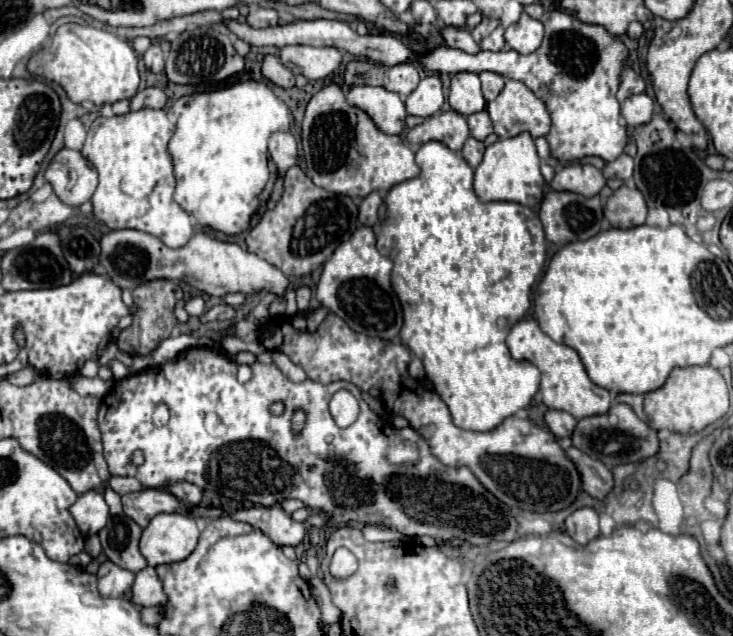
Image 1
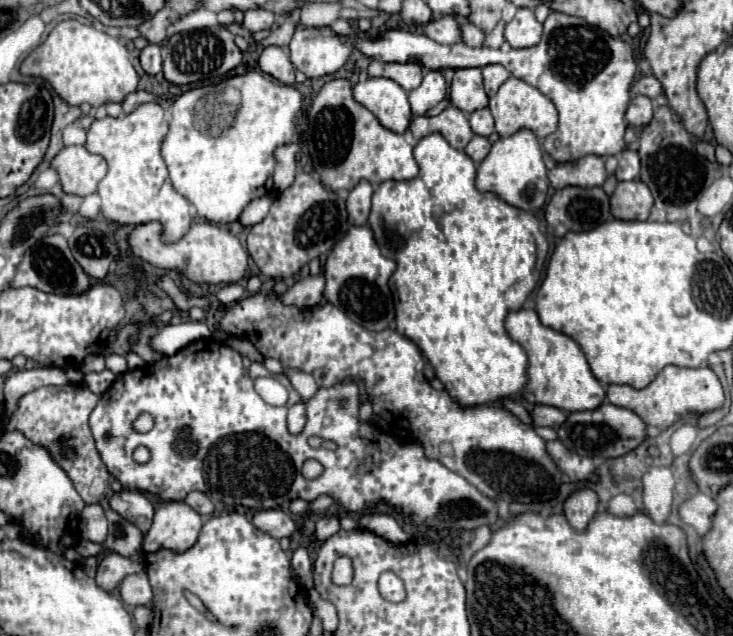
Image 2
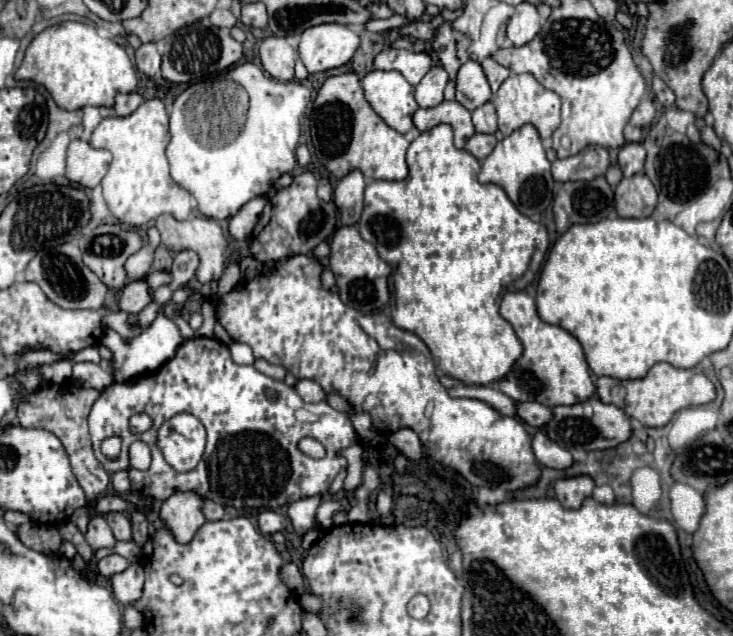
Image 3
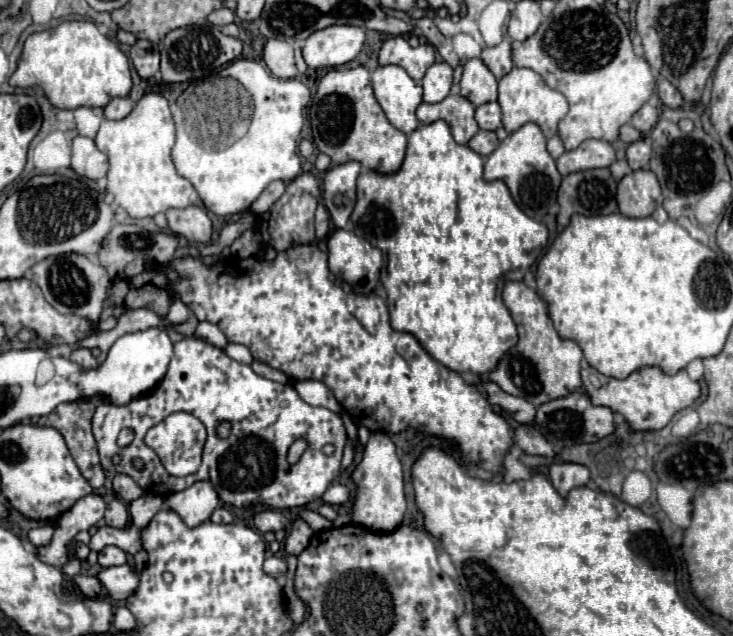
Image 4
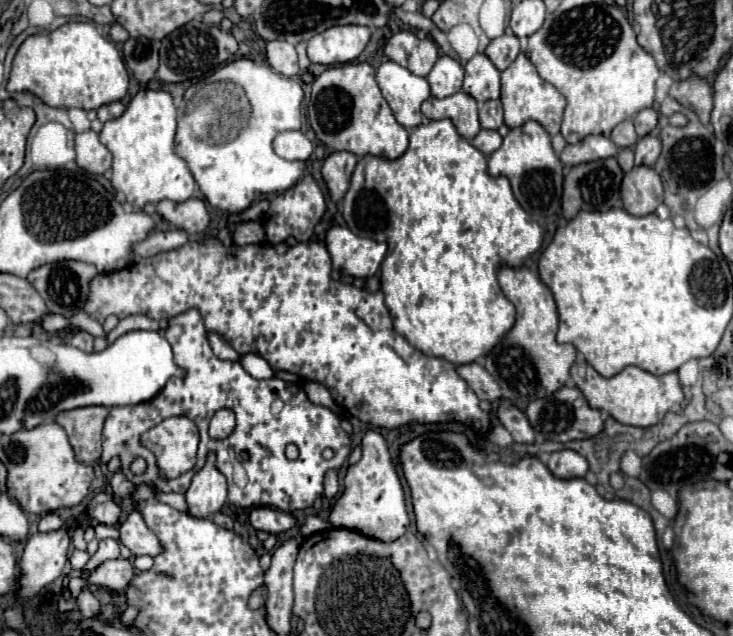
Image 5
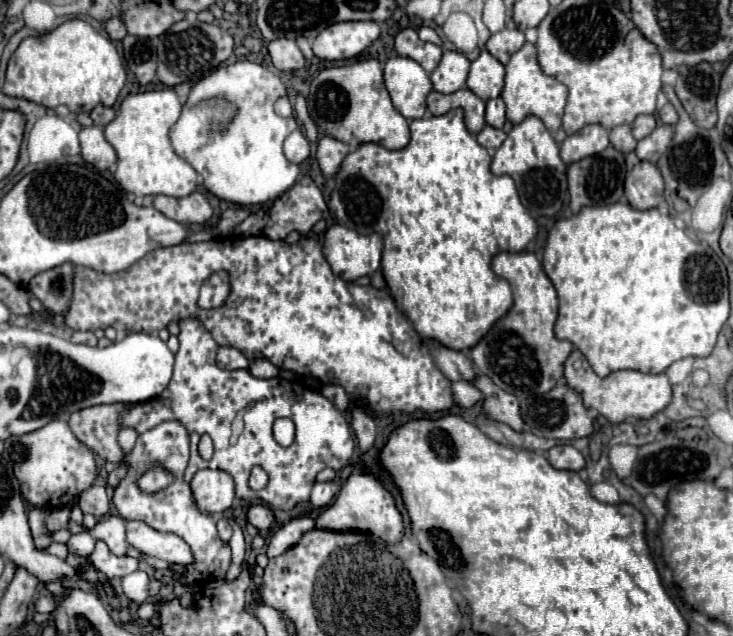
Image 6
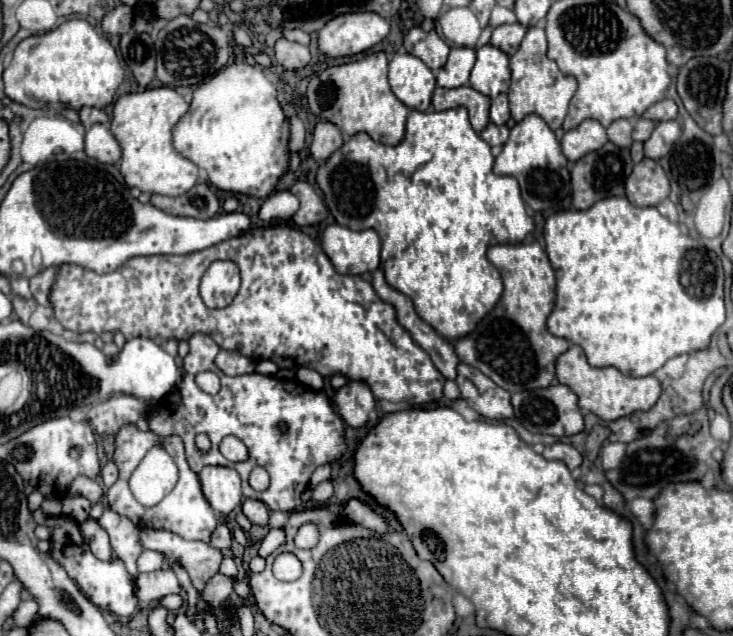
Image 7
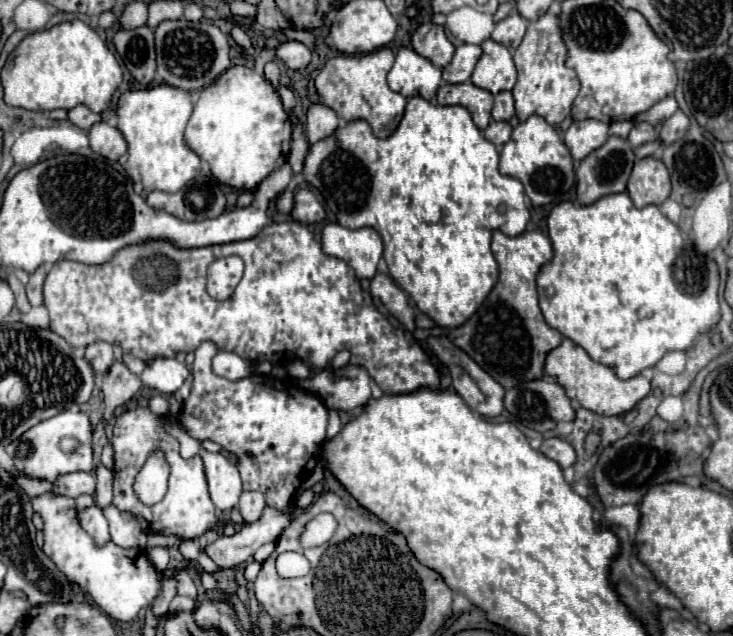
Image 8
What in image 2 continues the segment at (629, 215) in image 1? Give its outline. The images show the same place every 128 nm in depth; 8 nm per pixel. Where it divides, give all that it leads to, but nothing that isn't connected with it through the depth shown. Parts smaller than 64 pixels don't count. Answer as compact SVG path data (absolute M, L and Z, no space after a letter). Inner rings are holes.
M640 180L618 182L610 196L610 212L618 220L646 220L652 208L652 194Z

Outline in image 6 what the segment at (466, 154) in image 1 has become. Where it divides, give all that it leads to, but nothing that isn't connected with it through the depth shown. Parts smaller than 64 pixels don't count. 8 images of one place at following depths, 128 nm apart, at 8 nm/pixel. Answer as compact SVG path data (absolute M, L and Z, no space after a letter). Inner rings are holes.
M484 126L480 134L476 134L476 140L480 146L484 146L486 150L496 150L504 140L506 140L506 134L502 130L496 130L492 126Z

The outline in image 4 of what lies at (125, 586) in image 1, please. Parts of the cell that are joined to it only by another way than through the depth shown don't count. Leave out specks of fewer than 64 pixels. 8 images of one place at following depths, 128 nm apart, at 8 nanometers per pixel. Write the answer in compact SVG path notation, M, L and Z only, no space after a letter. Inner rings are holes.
M116 546L104 548L104 550L100 552L100 556L98 556L98 564L100 564L102 568L120 566L120 564L124 564L124 562L126 562L126 554L124 554L120 548L116 548Z

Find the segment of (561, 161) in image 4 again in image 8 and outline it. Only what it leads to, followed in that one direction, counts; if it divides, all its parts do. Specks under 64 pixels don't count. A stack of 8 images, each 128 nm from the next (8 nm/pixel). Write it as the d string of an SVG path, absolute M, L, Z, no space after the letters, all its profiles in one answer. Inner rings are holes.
M582 120L572 122L564 134L564 142L574 160L582 160L592 150L600 148L608 140L608 124L600 120Z

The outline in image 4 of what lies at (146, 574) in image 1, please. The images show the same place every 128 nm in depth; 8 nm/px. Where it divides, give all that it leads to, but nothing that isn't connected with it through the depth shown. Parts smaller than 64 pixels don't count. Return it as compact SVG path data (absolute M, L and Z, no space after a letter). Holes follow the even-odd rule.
M122 564L100 570L98 580L106 586L112 600L126 600L136 592L140 584L140 572L130 564Z

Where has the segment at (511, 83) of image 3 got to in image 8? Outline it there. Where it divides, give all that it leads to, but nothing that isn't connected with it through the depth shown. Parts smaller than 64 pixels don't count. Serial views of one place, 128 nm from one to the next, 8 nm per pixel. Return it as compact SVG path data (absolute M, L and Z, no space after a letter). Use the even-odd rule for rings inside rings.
M544 14L536 22L530 22L522 44L514 54L518 80L516 86L512 88L512 94L516 102L516 116L520 122L524 122L532 114L538 114L548 124L558 126L570 114L570 104L580 90L580 82L576 78L576 72L568 68L564 62L566 48L560 36L560 28L556 24L556 16Z

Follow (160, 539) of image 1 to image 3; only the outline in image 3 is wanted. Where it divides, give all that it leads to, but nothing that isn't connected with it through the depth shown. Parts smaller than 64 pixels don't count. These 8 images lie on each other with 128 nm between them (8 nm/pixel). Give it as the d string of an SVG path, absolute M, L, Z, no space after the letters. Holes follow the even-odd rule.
M176 492L162 502L160 520L180 544L188 544L206 522L202 514L202 496L194 492Z

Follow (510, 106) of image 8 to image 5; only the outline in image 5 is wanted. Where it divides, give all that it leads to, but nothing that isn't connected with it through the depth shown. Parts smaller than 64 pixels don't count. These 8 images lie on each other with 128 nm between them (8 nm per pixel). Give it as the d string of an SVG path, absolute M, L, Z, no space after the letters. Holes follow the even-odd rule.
M486 100L478 106L480 110L480 126L482 128L490 128L490 130L498 130L504 122L502 122L502 104L500 100Z

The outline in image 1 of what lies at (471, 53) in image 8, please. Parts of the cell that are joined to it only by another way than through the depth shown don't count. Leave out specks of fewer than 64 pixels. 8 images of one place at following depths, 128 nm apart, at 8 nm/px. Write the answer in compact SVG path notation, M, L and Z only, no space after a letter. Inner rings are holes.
M426 76L420 80L418 88L406 98L406 112L410 116L420 116L420 118L430 118L436 114L442 104L444 104L444 94L442 94L442 82L438 76Z

